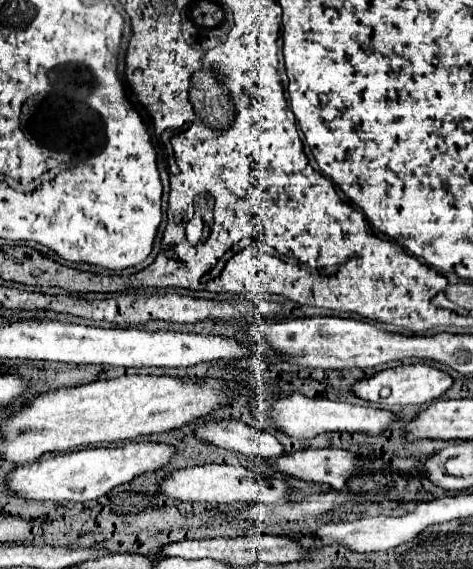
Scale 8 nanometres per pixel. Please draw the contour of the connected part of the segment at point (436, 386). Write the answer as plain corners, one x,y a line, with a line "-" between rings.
416,363
416,365
400,365
394,369
384,369
378,371
376,375
356,381
352,385
352,393
364,401
370,403
386,403
386,405
422,405
422,403
432,403
436,401
440,395
444,395
444,391
452,385
452,377
444,371
438,371
434,367

